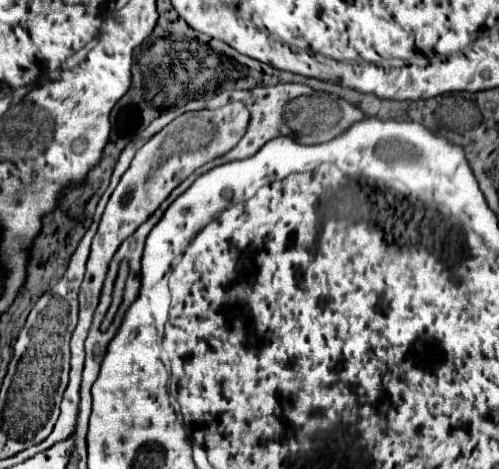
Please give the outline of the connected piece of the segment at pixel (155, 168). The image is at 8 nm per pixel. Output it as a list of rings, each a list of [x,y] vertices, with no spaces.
[[[228,103],[220,109],[208,111],[190,111],[182,113],[174,121],[170,121],[162,131],[158,131],[150,141],[146,141],[140,151],[134,155],[130,169],[122,175],[118,187],[114,189],[112,197],[106,203],[104,215],[100,219],[98,231],[92,241],[92,251],[90,259],[86,265],[86,277],[80,287],[80,317],[78,325],[72,333],[70,349],[72,349],[72,359],[70,359],[70,381],[64,391],[62,399],[62,413],[60,413],[60,423],[68,423],[68,437],[74,433],[74,423],[76,423],[76,413],[78,413],[78,401],[80,401],[80,375],[84,367],[84,339],[88,335],[88,327],[92,323],[94,309],[98,305],[100,289],[108,271],[108,263],[114,255],[114,251],[120,247],[120,243],[132,235],[156,209],[158,205],[170,195],[174,187],[178,187],[186,177],[190,177],[198,167],[204,163],[228,153],[244,135],[244,127],[248,123],[248,111],[244,103]]]

